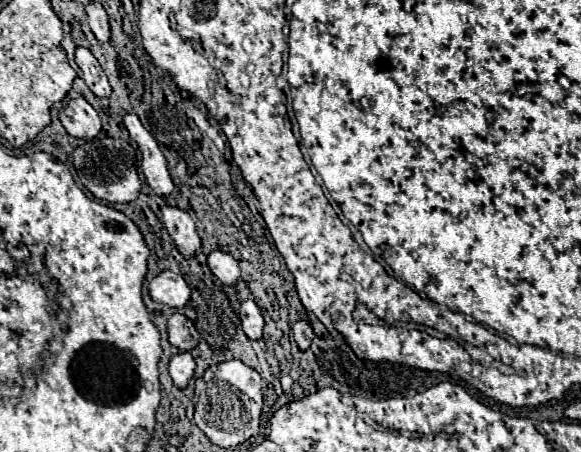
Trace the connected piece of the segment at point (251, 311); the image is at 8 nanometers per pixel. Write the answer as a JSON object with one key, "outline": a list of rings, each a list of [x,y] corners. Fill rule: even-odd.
{"outline":[[[243,300],[241,308],[239,308],[239,318],[243,324],[243,332],[253,338],[259,340],[263,334],[263,314],[261,308],[253,302],[253,300]]]}

